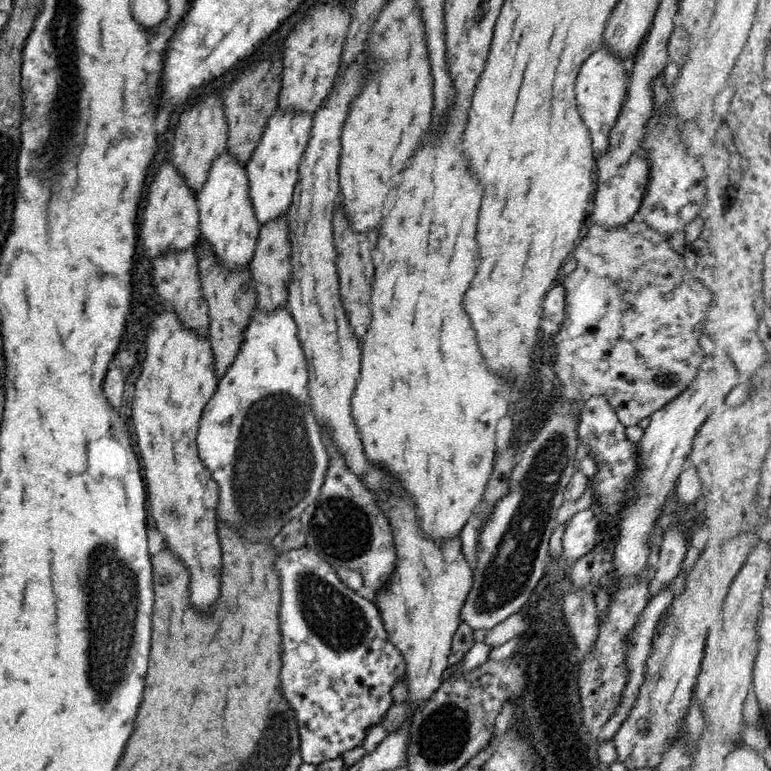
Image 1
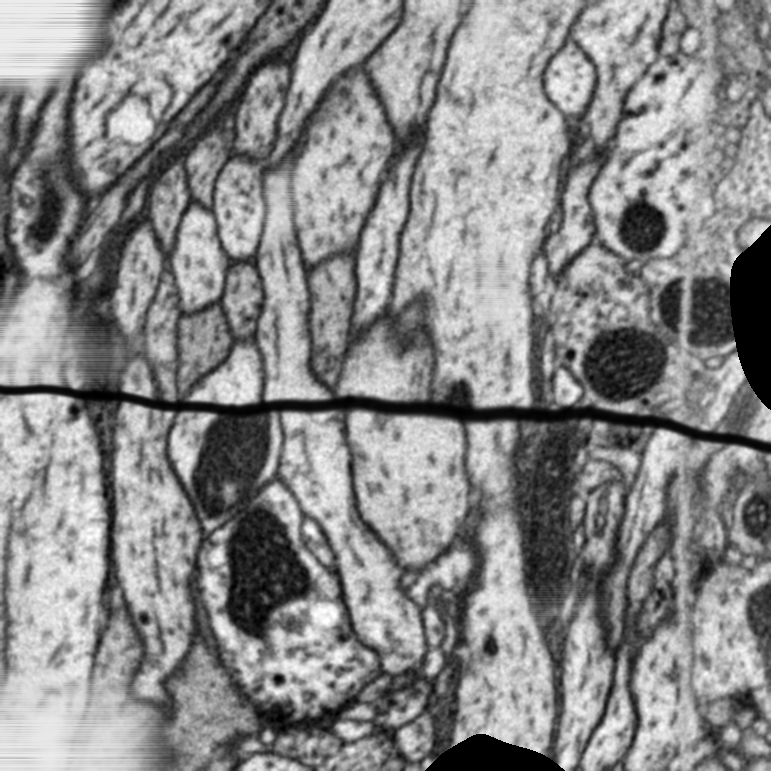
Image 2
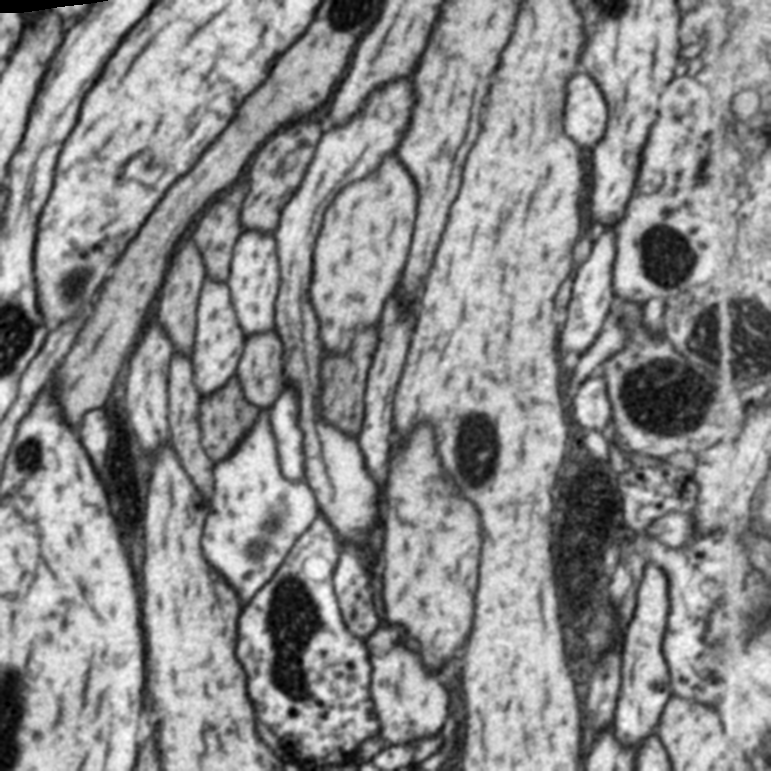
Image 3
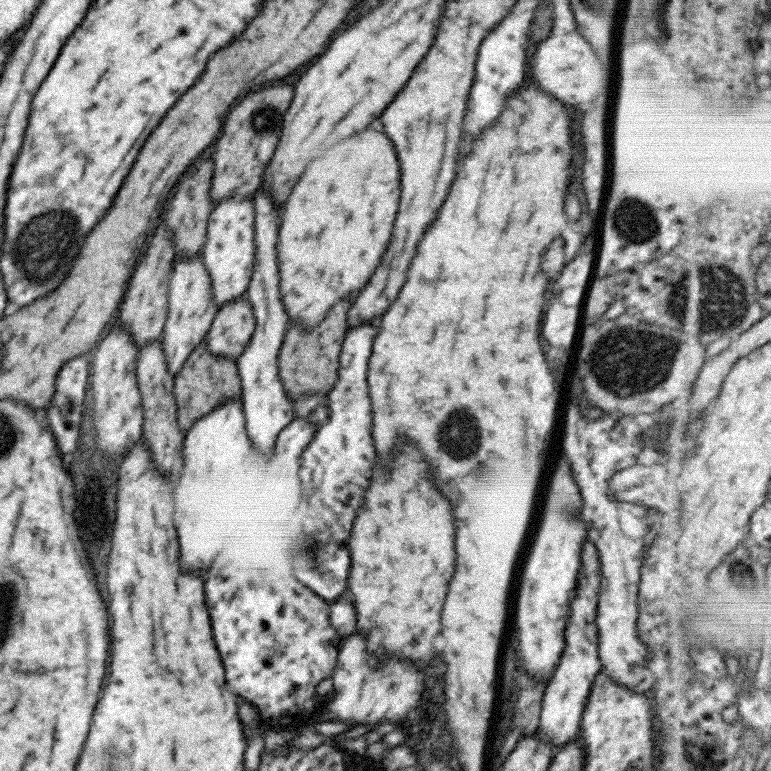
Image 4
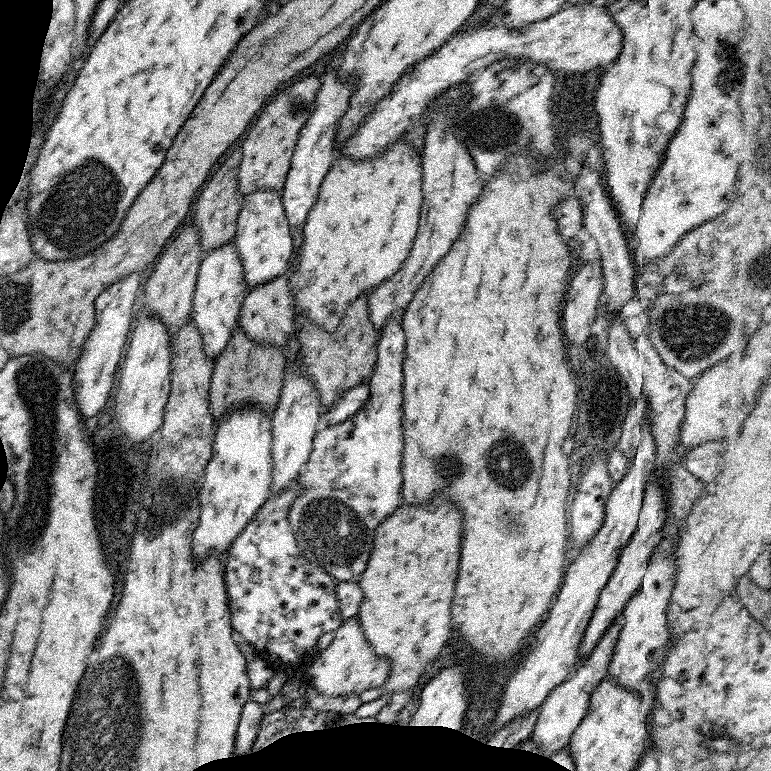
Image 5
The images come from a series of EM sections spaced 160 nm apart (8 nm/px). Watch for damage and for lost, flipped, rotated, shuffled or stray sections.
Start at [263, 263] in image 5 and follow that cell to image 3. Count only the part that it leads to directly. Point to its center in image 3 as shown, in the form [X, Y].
[253, 280]

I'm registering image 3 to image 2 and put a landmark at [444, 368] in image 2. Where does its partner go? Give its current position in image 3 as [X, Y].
[471, 396]

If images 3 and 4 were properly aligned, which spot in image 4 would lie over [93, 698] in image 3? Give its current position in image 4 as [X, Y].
[60, 644]

